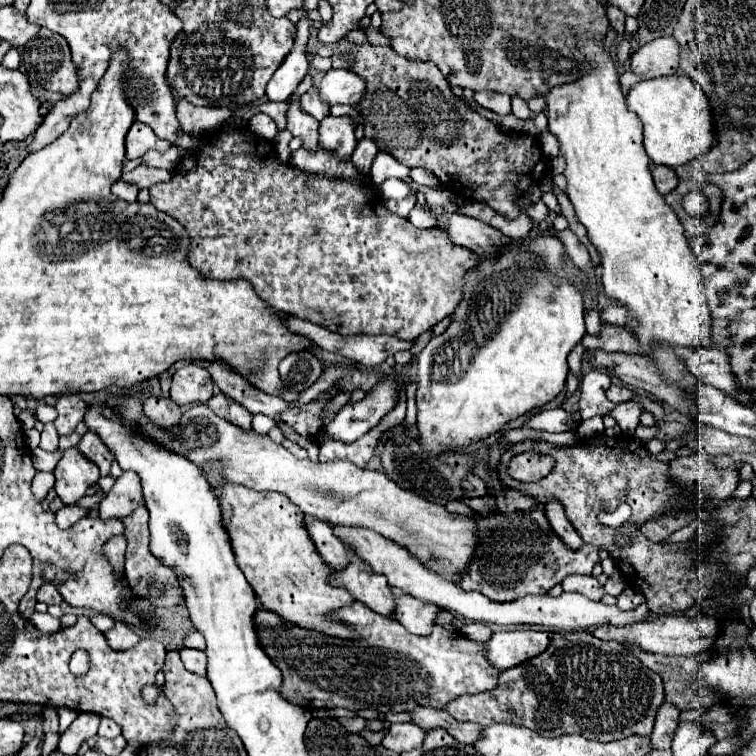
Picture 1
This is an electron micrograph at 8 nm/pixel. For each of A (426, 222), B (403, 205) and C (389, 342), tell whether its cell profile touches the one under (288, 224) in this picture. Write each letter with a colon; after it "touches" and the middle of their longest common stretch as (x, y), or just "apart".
A: touches (419, 228)
B: touches (393, 212)
C: touches (348, 334)

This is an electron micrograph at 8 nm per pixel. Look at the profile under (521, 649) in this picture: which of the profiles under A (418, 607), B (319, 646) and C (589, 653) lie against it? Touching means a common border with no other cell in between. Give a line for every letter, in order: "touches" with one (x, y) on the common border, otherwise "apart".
A: apart
B: touches (488, 660)
C: touches (532, 658)

